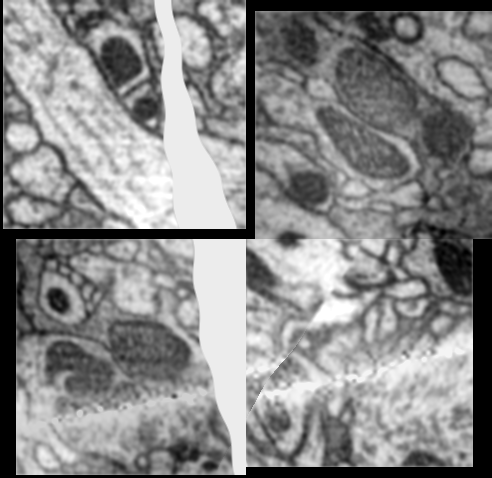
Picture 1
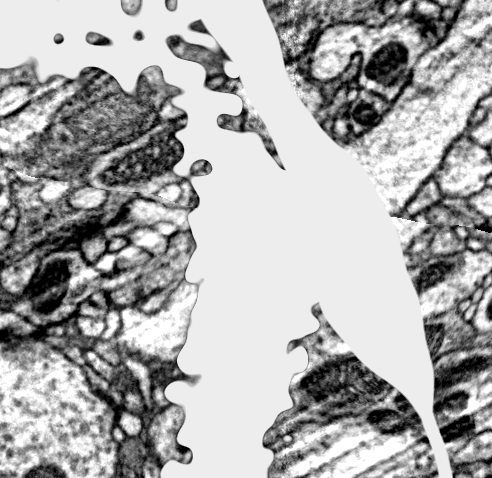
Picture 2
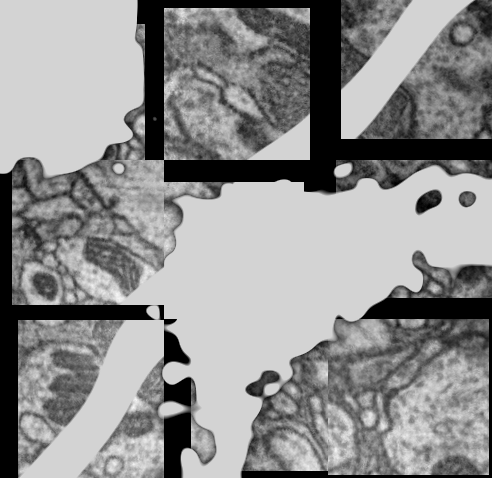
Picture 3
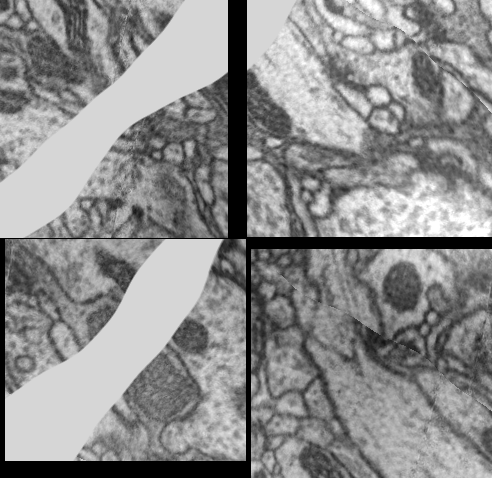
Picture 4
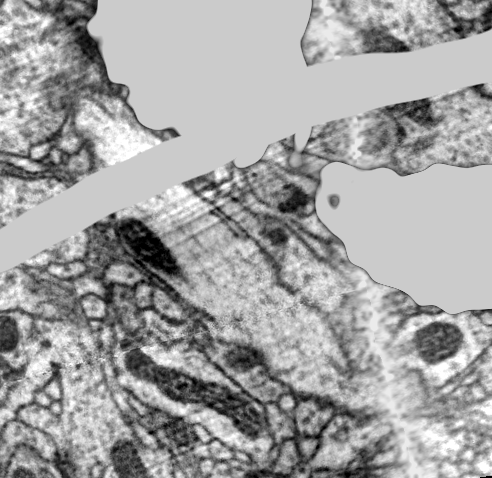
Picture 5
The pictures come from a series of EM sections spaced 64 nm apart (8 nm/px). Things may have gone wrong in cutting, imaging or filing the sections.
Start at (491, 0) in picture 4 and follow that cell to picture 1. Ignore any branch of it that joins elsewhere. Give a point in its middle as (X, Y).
(481, 162)

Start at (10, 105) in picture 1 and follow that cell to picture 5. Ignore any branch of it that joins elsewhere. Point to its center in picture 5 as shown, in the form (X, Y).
(447, 447)

